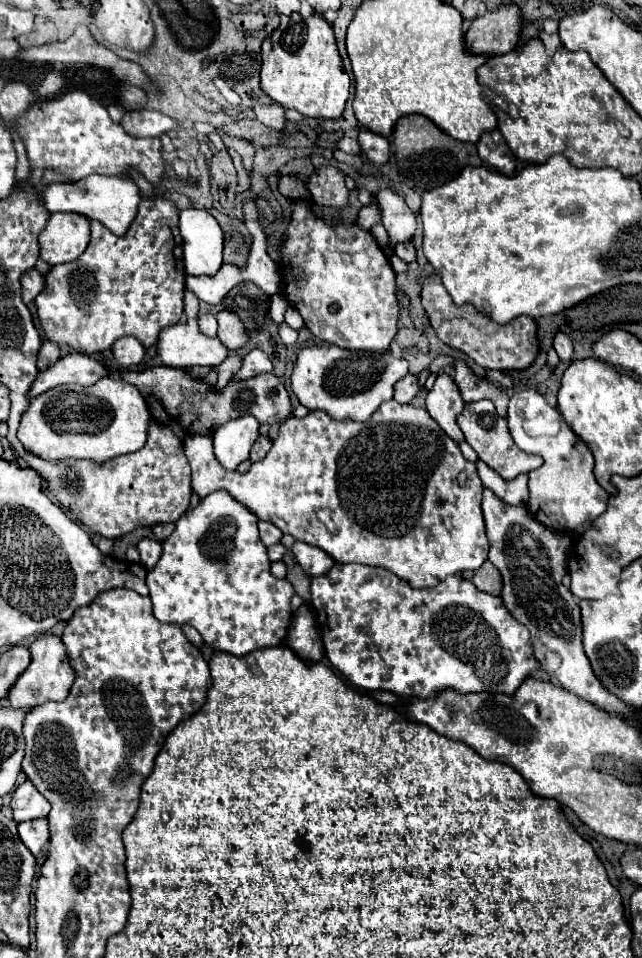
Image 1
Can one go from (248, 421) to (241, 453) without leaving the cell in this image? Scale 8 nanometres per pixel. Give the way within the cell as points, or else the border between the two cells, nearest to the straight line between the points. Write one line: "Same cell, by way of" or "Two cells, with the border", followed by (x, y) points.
Same cell, by way of (235, 433)

